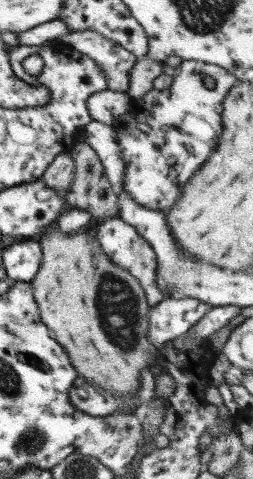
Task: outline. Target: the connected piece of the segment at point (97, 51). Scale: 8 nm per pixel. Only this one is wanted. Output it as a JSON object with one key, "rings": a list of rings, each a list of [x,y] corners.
{"rings":[[[70,30],[68,34],[46,43],[50,41],[64,43],[91,58],[94,64],[98,65],[98,69],[102,69],[108,90],[126,92],[128,70],[134,66],[138,58],[118,43],[92,30]]]}

